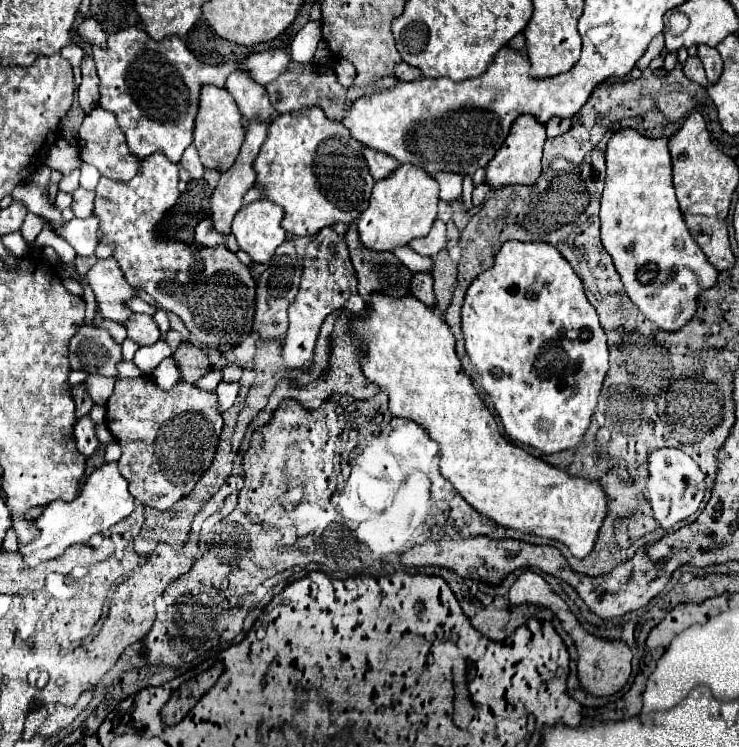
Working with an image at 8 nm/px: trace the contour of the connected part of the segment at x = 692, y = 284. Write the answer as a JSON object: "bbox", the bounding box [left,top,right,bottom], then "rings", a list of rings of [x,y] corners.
{"bbox":[601,128,719,332],"rings":[[[633,128],[619,130],[607,142],[607,176],[601,196],[601,240],[605,250],[613,256],[615,268],[625,284],[631,302],[643,312],[643,316],[655,322],[661,330],[675,332],[683,328],[697,312],[697,298],[703,290],[717,284],[719,272],[705,260],[699,244],[693,240],[689,228],[685,226],[683,214],[679,210],[675,188],[673,188],[673,168],[671,154],[667,148],[667,138],[645,138]]]}

